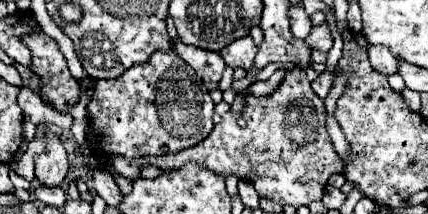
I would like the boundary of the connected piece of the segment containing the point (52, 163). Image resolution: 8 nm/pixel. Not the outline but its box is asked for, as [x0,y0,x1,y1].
[35,132,69,188]

